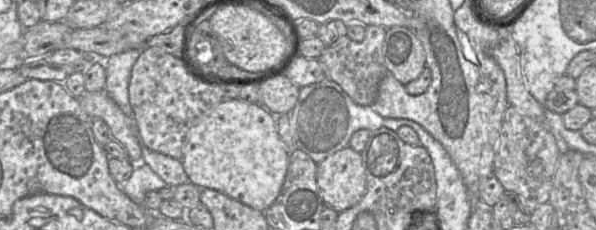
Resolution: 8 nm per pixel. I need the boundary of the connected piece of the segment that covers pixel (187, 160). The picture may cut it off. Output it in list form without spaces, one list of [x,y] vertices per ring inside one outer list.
[[[224,99],[206,111],[186,137],[181,159],[189,182],[214,189],[265,211],[281,192],[288,168],[288,148],[279,136],[276,116],[261,103]]]

